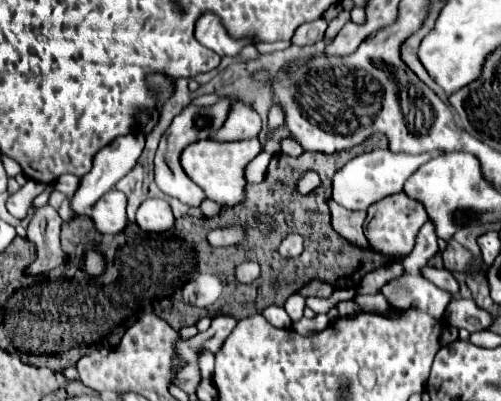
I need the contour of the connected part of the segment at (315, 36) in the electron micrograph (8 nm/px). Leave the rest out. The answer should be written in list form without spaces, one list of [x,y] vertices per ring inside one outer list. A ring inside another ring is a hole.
[[[323,17],[317,19],[317,21],[313,21],[313,23],[305,23],[293,35],[293,43],[295,45],[313,45],[313,43],[317,43],[317,41],[323,39],[325,29],[327,29],[327,21]]]

